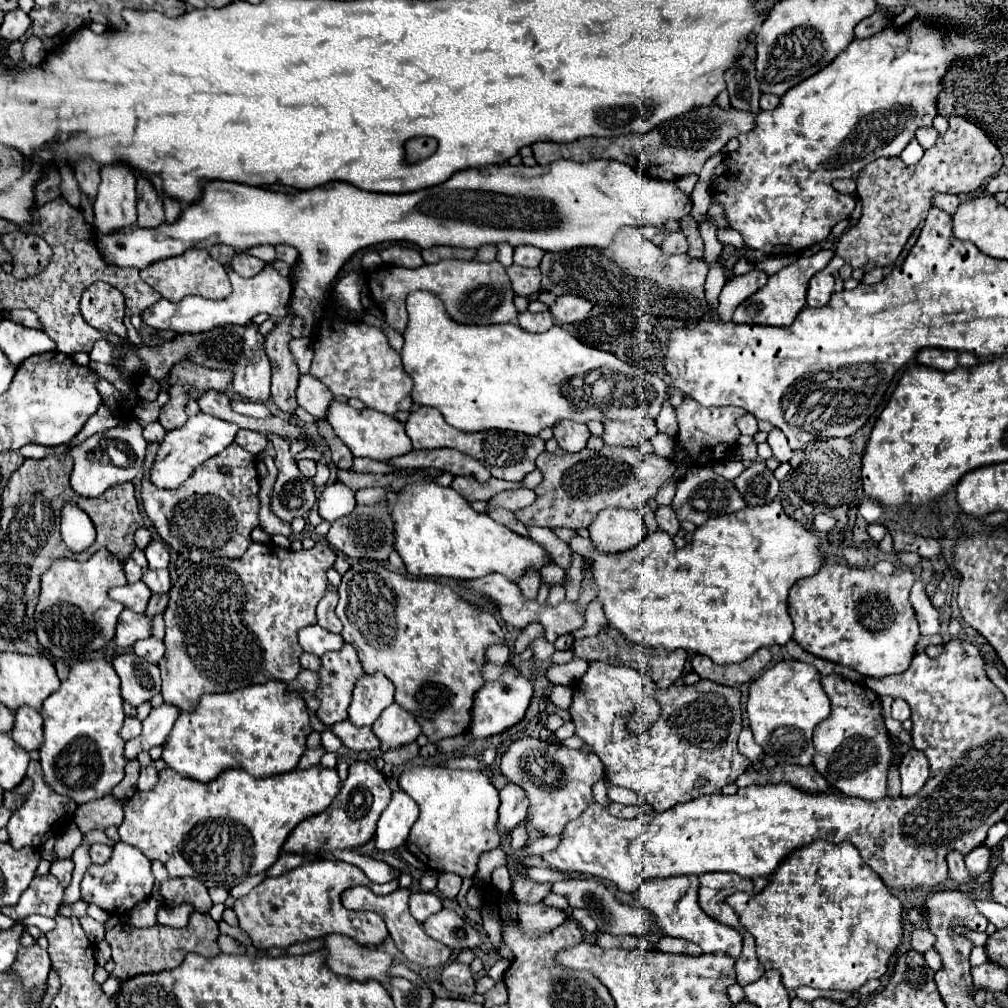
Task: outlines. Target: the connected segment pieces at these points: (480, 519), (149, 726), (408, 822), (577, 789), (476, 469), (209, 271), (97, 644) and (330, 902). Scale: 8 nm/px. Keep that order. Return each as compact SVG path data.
M418 482L414 486L404 486L398 492L388 492L388 500L392 502L396 550L414 578L444 576L468 580L498 572L508 580L518 582L526 570L540 572L542 566L552 562L538 542L514 534L494 522L488 514L474 512L456 490L442 488L434 482Z
M162 704L160 708L152 708L148 718L142 722L142 734L136 740L128 740L124 746L124 758L134 760L140 752L148 752L152 746L162 746L168 738L174 722L178 718L178 710L170 704Z
M402 790L392 794L388 808L382 812L376 828L376 848L390 852L406 844L408 832L418 818L418 804Z
M520 738L502 756L502 774L508 782L526 790L532 808L530 824L546 836L560 834L564 824L576 820L592 802L592 784L604 778L602 762L592 752L550 746L538 738Z
M438 448L438 450L412 450L404 456L392 458L392 466L398 470L424 470L436 468L442 472L450 472L454 476L474 476L478 482L490 480L490 472L474 458L452 450L452 448Z
M190 248L190 250L186 250L180 256L158 260L158 262L150 264L148 268L144 268L140 272L140 276L162 298L166 298L170 302L180 302L184 296L190 296L190 294L204 296L204 298L210 298L210 300L224 300L232 292L230 280L228 280L228 274L226 274L226 268L220 262L212 260L210 254L204 248Z
M106 550L96 552L88 562L56 560L42 576L42 592L36 606L38 642L64 662L74 662L106 646L114 638L118 616L124 610L120 602L108 596L108 590L122 584L126 584L122 562Z
M314 860L304 862L302 866L282 874L278 878L266 878L260 882L246 898L236 900L234 912L238 916L240 928L252 938L256 948L288 948L296 942L324 938L328 934L344 934L354 938L362 946L378 946L386 940L388 928L384 920L374 912L352 912L346 910L340 902L344 888L366 886L372 892L392 892L398 888L398 882L374 884L366 874L342 860Z

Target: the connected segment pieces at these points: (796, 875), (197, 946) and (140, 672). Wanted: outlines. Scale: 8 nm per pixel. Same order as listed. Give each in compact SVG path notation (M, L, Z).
M816 840L806 848L798 848L770 878L772 882L760 894L746 896L738 892L728 896L728 904L738 914L742 926L754 936L762 966L766 970L778 970L788 990L810 986L818 990L854 992L868 980L878 980L886 974L888 960L904 938L902 902L886 888L850 842L830 844L826 840Z
M194 912L190 922L184 928L168 928L168 926L150 926L150 928L136 928L130 924L118 924L106 932L106 942L112 948L114 970L110 976L120 980L130 980L130 976L140 976L146 972L164 972L164 968L178 968L188 952L198 952L206 958L214 958L220 954L216 944L220 936L218 924L208 914Z
M132 650L116 656L112 660L114 670L122 680L122 698L132 706L148 702L160 692L160 670L154 664L148 664Z

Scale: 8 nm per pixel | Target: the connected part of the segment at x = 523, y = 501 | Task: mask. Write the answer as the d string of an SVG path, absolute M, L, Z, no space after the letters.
M518 488L518 490L506 490L500 492L498 496L494 496L488 504L486 504L486 512L492 508L506 508L506 510L520 510L526 508L528 504L534 502L534 492L528 488Z

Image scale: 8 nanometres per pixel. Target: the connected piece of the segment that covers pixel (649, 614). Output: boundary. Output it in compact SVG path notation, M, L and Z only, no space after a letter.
M772 502L772 504L764 504L764 506L746 506L742 510L738 510L736 514L726 514L726 516L720 516L720 518L714 518L714 520L708 520L706 524L698 526L696 528L696 534L692 538L692 542L684 548L676 548L672 538L658 530L650 536L646 536L636 548L632 550L626 550L626 552L600 552L592 546L590 540L586 538L580 538L580 536L574 536L570 540L570 548L572 550L578 550L578 554L586 556L590 560L590 572L598 584L598 600L602 600L604 604L604 612L606 612L606 618L608 622L618 628L628 640L632 642L638 642L638 644L644 644L644 646L650 646L650 648L656 648L656 646L662 646L666 650L676 650L676 648L684 648L684 650L692 650L696 654L704 654L708 656L710 660L714 660L714 664L736 664L736 662L742 662L746 658L750 658L756 650L760 648L768 648L768 646L784 646L790 638L792 638L792 620L790 620L790 614L788 614L788 592L790 588L800 580L800 578L806 578L806 576L814 576L822 564L826 562L826 554L820 550L820 538L814 536L812 532L808 532L798 520L790 518L782 504L780 502Z

